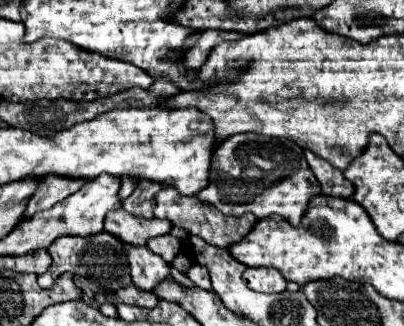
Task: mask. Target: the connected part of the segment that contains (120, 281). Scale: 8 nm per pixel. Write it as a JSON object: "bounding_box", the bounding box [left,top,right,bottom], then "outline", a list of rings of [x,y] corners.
{"bounding_box":[48,231,132,291],"outline":[[[100,231],[90,237],[60,237],[48,247],[48,253],[52,255],[52,265],[48,271],[54,279],[70,271],[74,275],[92,279],[106,291],[118,291],[132,285],[128,257],[124,253],[124,243],[106,231]]]}

